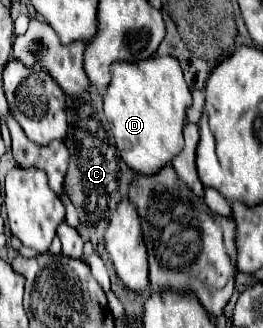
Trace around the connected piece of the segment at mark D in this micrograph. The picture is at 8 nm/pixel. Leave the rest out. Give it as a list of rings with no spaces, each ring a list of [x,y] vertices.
[[[151,56],[143,62],[115,62],[111,64],[111,82],[103,96],[103,112],[109,120],[117,148],[133,172],[157,172],[171,156],[183,148],[185,108],[191,104],[191,92],[183,80],[179,62],[171,56]]]

